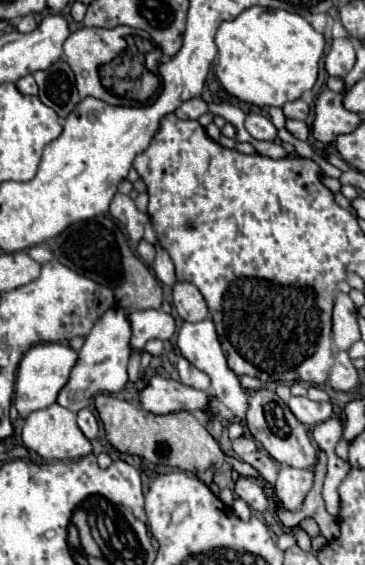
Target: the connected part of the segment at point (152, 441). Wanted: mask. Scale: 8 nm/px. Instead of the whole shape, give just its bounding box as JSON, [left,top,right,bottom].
[95,393,257,477]

